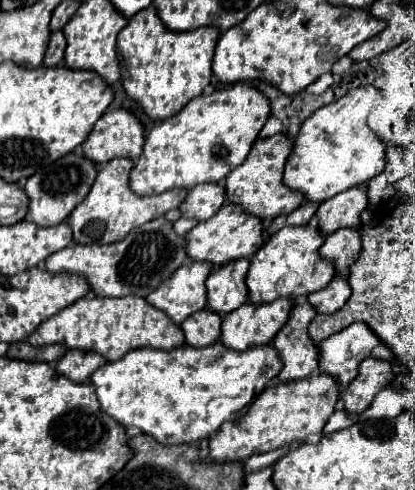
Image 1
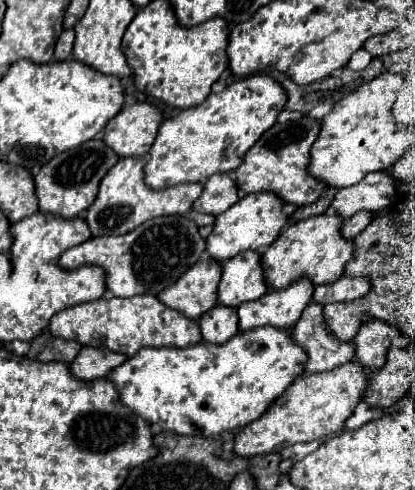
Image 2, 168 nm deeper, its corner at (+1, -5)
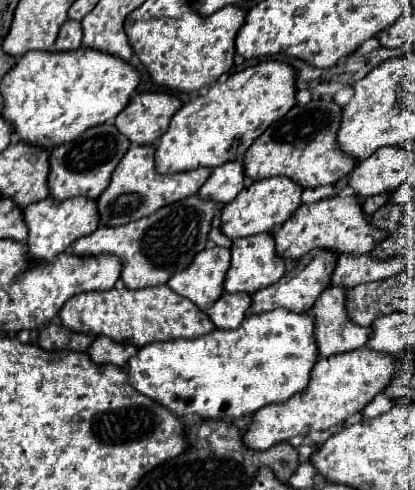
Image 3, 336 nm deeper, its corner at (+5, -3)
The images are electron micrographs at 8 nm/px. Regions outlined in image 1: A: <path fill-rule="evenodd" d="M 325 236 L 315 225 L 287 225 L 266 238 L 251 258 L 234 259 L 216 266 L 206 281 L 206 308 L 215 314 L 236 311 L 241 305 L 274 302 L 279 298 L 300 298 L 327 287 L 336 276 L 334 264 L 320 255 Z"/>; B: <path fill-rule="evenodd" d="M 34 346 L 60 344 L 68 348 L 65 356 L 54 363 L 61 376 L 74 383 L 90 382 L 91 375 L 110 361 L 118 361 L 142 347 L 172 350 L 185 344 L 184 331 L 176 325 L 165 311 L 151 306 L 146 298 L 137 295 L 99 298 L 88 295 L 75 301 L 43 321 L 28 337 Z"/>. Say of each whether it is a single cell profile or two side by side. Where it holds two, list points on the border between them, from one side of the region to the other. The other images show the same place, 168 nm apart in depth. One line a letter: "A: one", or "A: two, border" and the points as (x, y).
A: two, border (250, 258), (245, 278), (248, 301)
B: two, border (68, 350), (71, 348), (93, 350), (107, 361)

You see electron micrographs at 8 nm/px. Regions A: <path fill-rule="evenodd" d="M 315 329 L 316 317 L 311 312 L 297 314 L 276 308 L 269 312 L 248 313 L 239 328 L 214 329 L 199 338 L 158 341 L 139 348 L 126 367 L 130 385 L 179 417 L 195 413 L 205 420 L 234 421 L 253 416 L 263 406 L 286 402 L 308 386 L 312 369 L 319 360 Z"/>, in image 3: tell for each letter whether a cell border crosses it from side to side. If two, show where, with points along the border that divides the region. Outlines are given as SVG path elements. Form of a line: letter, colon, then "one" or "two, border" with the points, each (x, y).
A: one

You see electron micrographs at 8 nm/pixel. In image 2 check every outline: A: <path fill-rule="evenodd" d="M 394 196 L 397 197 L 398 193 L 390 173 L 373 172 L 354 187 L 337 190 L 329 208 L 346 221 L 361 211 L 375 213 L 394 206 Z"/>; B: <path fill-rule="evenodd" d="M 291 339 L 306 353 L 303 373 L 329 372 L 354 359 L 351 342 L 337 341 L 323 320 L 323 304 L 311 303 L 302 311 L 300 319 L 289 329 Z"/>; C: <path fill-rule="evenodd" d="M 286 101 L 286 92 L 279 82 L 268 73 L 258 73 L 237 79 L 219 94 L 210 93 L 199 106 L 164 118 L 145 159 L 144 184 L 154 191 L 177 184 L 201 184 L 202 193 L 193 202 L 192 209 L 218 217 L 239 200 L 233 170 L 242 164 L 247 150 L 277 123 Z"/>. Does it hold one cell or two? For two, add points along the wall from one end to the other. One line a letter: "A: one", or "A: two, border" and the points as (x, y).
A: one
B: one
C: two, border (231, 174), (229, 172), (214, 174), (203, 185)

